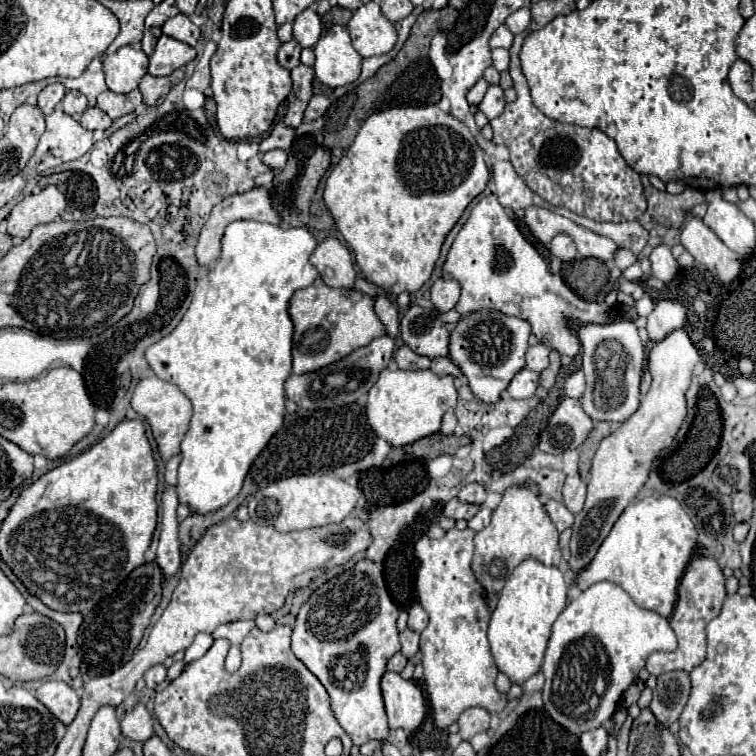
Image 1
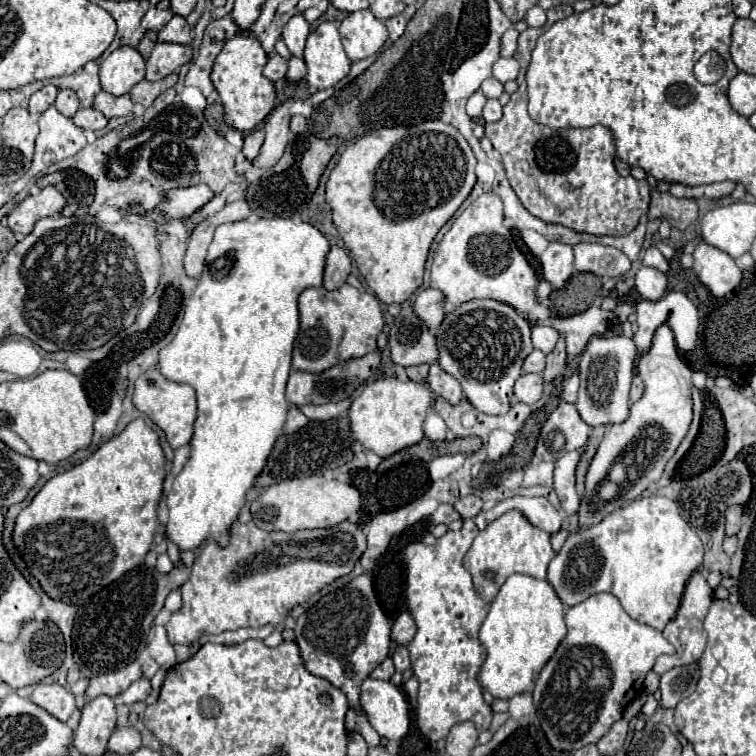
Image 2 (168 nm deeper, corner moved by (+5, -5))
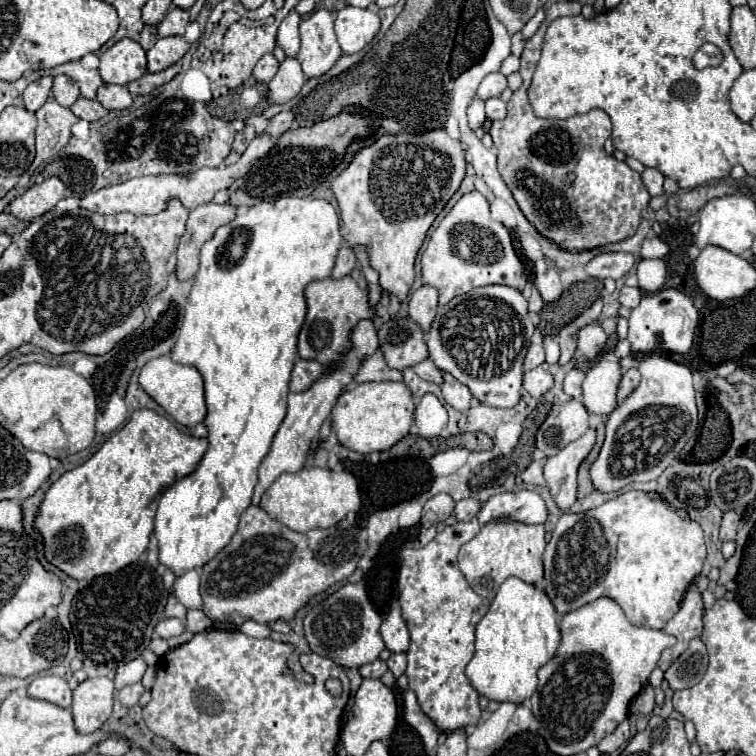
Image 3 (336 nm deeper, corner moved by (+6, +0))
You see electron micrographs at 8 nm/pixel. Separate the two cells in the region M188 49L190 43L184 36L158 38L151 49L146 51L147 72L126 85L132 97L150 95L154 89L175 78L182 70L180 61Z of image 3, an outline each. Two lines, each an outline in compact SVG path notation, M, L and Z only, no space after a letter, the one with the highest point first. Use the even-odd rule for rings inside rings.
M184 36L158 38L151 49L146 51L147 72L158 73L180 62L188 49L190 49L190 43Z
M177 62L163 71L158 71L158 73L146 72L144 75L141 75L139 79L135 79L135 81L131 81L131 83L127 84L126 88L132 97L150 95L154 89L165 85L165 83L169 83L175 78L182 70L181 66L181 62Z

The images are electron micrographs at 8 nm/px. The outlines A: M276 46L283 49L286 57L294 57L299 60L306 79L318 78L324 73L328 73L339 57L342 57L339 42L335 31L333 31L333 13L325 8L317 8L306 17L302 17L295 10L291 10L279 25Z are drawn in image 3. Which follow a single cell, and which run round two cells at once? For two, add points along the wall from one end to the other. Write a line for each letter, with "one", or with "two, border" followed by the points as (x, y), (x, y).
A: two, border (303, 17), (298, 24), (299, 49), (295, 55), (296, 57)

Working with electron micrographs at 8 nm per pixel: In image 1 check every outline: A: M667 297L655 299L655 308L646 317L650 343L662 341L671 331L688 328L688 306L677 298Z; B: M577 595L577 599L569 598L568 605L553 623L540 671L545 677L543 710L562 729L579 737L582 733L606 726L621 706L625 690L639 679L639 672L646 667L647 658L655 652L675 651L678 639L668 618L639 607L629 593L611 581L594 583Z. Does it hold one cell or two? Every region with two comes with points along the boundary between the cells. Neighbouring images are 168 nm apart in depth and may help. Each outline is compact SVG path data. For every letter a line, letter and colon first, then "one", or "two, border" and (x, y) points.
A: one
B: one

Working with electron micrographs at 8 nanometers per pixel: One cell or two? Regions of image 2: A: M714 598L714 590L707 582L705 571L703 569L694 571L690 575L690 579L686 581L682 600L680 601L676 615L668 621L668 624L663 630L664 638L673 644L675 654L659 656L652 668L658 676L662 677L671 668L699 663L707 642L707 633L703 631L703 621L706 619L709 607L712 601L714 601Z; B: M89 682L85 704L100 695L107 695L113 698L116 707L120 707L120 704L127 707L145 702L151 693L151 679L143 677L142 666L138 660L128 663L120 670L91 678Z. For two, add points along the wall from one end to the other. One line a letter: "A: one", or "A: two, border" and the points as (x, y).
A: one
B: two, border (142, 677), (140, 676), (136, 679), (113, 699)

